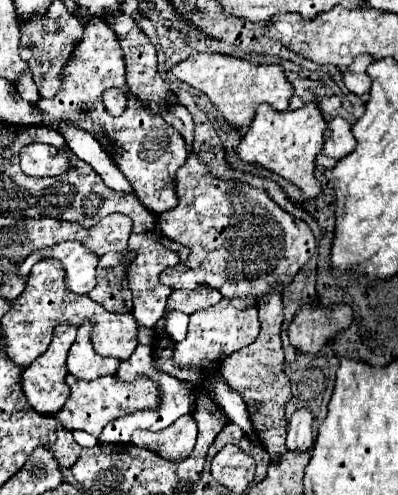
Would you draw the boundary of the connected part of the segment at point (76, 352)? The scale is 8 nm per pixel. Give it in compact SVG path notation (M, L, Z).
M86 322L78 328L76 342L72 344L68 358L66 358L66 368L78 380L94 380L94 378L102 378L102 376L114 376L118 372L120 362L98 356L94 352L92 342L90 342L90 326L92 324Z

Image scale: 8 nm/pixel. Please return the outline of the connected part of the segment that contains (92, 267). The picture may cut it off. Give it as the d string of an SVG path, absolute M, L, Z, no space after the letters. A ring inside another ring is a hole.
M62 242L52 248L44 248L38 252L32 252L18 268L20 276L26 278L30 268L38 260L58 260L64 268L64 280L66 286L76 294L86 294L96 286L96 264L98 256L90 254L82 244L78 242Z

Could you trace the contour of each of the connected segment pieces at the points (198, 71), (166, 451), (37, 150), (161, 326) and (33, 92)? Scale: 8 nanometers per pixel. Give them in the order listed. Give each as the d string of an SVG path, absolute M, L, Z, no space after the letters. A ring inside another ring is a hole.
M196 52L194 56L176 64L172 68L172 74L178 80L202 90L212 100L212 104L222 112L226 122L238 128L248 126L250 120L254 120L256 108L264 102L270 104L274 110L288 110L290 98L294 94L294 86L286 78L284 68L280 64L254 64L224 54Z
M186 414L160 432L136 430L130 442L134 446L156 450L164 458L186 458L196 442L196 422L190 414Z
M28 144L20 150L20 166L28 176L58 176L68 170L68 160L52 146Z
M166 312L162 320L154 326L154 332L170 332L170 340L180 342L186 336L188 328L188 316L184 312Z
M30 68L20 74L20 78L18 78L18 82L16 82L16 90L18 90L18 94L20 94L24 100L28 100L28 102L38 102L38 100L40 100L38 88L36 88L36 84L34 84L34 78L32 78Z

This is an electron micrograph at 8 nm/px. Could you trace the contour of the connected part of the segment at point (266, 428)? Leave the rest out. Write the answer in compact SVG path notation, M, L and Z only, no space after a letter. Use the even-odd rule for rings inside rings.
M268 288L266 300L262 300L258 310L260 310L260 324L262 324L258 338L250 346L236 350L228 360L224 360L220 374L224 376L224 380L228 382L230 388L234 388L238 394L242 394L258 440L268 450L272 462L278 462L278 456L288 452L288 448L284 444L286 426L288 426L284 408L292 400L290 378L284 372L284 350L282 350L282 340L280 340L282 294L278 292L278 288L274 288L274 292L270 292L270 288Z

